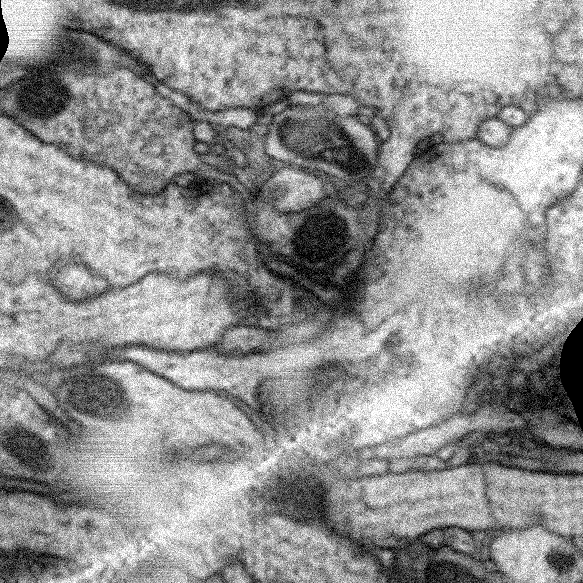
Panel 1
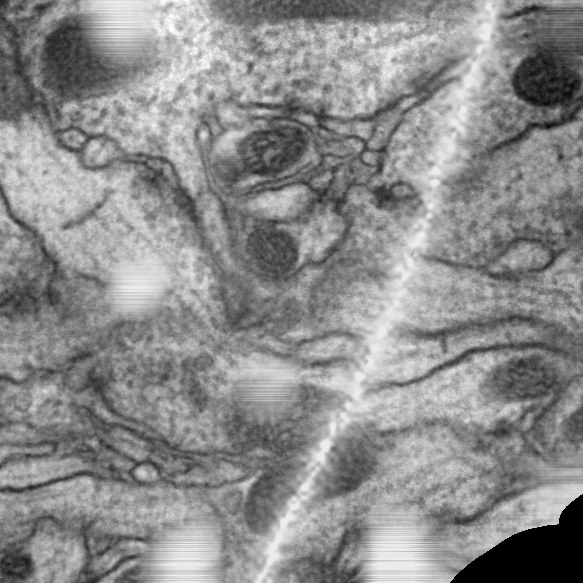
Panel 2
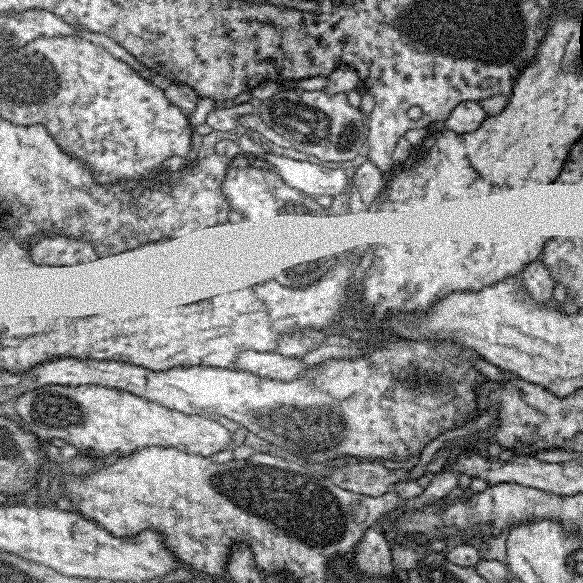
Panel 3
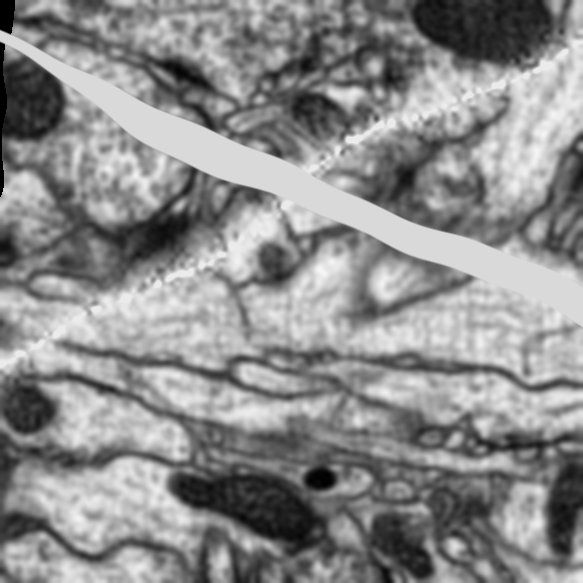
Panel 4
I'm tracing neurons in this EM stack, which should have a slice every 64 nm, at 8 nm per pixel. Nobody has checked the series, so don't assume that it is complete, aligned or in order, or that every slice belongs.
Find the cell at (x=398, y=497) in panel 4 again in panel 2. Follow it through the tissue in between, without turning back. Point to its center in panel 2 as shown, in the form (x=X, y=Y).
(x=197, y=477)

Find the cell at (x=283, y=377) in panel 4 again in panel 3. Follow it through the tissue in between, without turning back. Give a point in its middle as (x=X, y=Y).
(x=272, y=366)

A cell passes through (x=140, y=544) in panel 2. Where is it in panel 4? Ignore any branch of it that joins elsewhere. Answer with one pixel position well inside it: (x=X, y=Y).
(x=456, y=548)

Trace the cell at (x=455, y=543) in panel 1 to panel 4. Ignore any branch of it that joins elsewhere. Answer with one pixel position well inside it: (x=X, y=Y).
(x=484, y=570)

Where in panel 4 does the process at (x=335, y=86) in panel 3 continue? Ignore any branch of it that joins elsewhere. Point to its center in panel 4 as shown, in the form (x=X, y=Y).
(x=372, y=61)

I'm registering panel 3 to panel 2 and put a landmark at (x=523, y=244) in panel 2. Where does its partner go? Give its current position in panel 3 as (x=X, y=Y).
(x=58, y=242)

